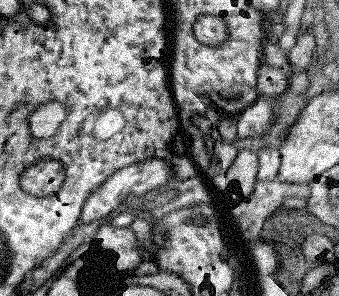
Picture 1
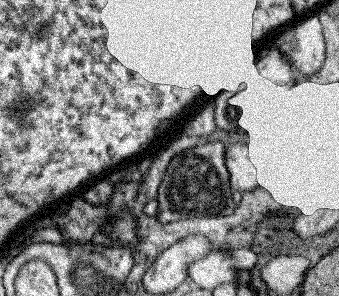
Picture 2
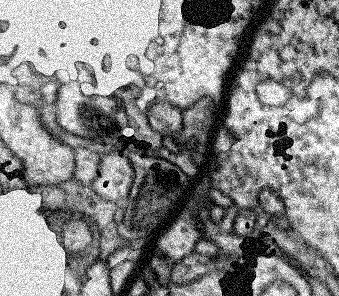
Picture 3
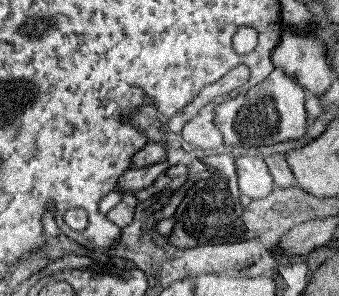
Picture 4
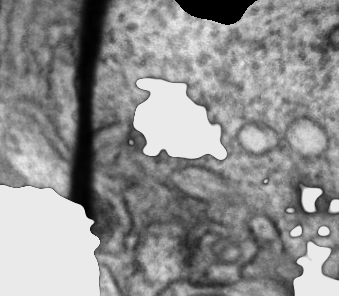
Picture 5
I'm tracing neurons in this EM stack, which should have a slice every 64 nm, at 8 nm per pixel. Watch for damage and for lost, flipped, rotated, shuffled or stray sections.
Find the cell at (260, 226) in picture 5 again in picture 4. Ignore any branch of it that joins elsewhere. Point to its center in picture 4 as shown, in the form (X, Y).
(50, 227)

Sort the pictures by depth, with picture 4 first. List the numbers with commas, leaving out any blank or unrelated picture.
4, 2, 3, 5, 1

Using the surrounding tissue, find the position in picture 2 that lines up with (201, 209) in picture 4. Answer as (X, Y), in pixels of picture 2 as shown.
(182, 187)

